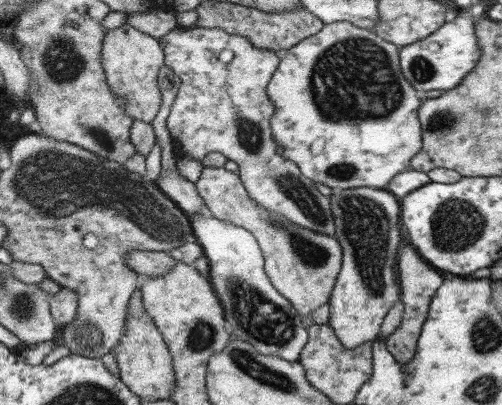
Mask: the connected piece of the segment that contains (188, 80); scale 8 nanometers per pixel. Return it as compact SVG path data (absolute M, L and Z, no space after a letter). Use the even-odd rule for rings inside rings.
M194 26L182 31L179 27L174 27L158 40L163 51L163 65L169 67L181 81L165 119L165 128L174 143L175 155L200 161L208 152L221 153L238 166L236 175L244 186L246 195L258 207L280 214L296 227L334 237L329 197L318 193L314 183L300 174L296 164L281 156L279 147L272 139L269 119L273 114L273 105L264 87L278 65L280 54L269 49L256 49L247 39L234 37L233 33L226 33L217 27Z

